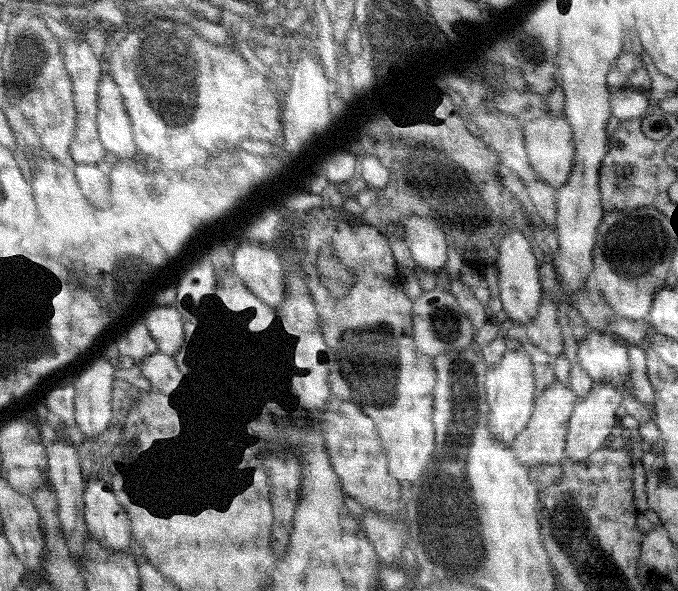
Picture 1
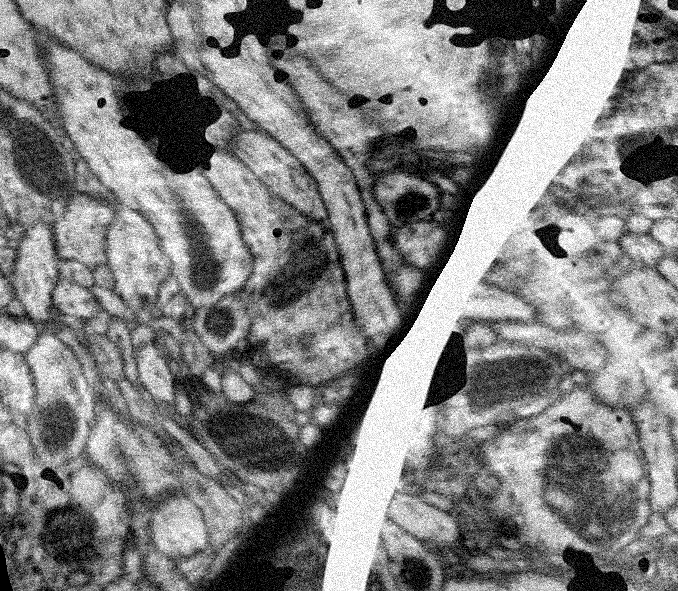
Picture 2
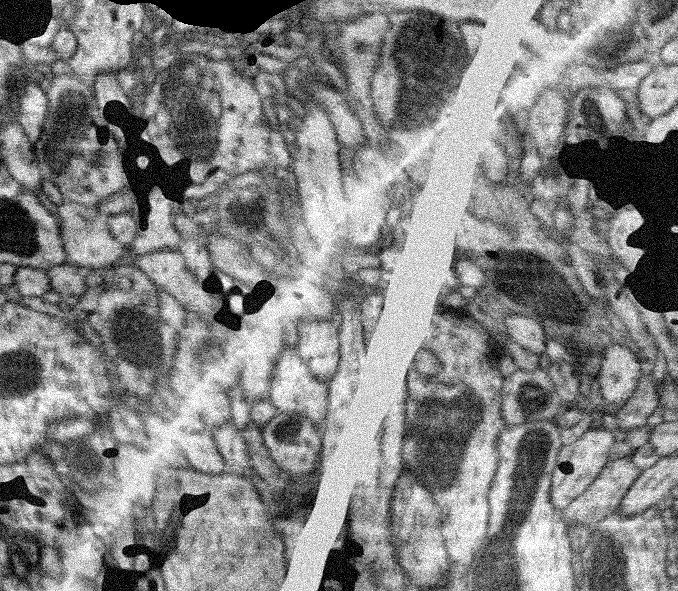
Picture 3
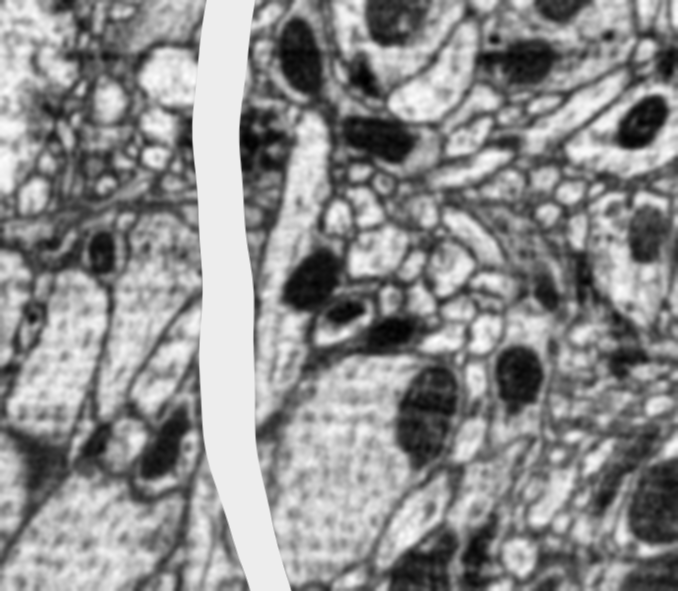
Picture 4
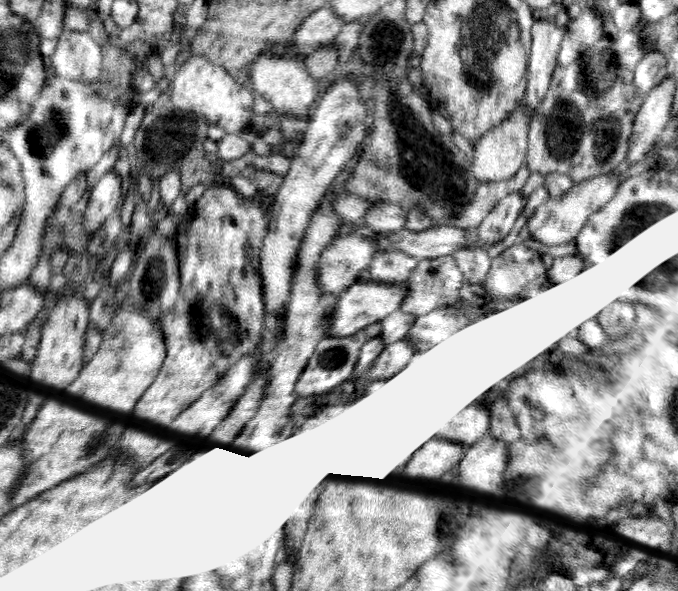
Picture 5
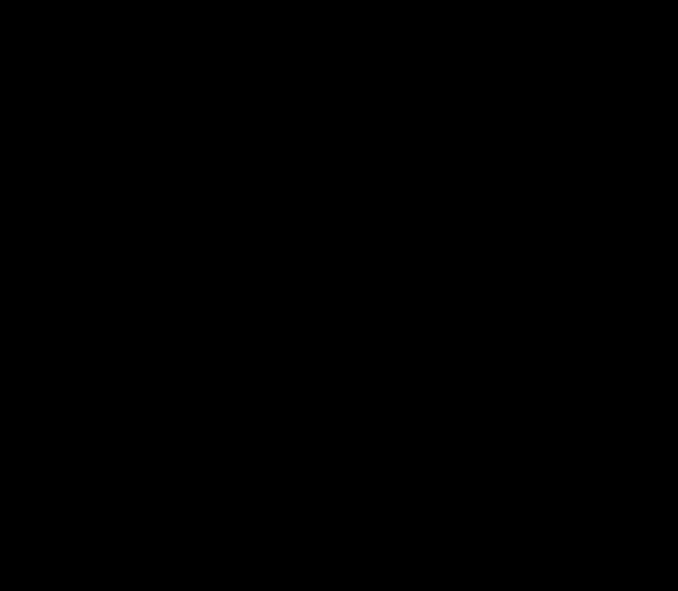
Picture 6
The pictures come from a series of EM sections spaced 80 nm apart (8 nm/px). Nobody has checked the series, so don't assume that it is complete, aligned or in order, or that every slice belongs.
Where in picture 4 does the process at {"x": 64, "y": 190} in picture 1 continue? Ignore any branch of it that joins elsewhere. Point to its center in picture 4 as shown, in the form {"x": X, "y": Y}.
{"x": 533, "y": 135}

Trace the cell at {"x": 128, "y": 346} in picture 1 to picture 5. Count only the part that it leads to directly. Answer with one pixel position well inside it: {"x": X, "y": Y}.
{"x": 469, "y": 423}

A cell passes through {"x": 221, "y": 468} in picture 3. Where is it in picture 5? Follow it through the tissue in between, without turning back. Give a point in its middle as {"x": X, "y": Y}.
{"x": 431, "y": 459}

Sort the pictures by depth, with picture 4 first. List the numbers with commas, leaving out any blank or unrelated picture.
4, 5, 2, 3, 1

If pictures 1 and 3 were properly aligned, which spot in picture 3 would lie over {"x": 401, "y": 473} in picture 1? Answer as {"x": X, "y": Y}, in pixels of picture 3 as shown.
{"x": 458, "y": 558}

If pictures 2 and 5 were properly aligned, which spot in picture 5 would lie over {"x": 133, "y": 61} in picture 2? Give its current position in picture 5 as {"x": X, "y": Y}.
{"x": 90, "y": 493}

